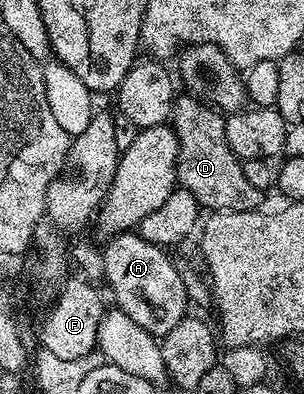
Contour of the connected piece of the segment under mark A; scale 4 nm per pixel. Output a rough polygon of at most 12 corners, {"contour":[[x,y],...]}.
{"contour":[[135,231],[101,249],[114,304],[155,338],[188,316],[168,250]]}

